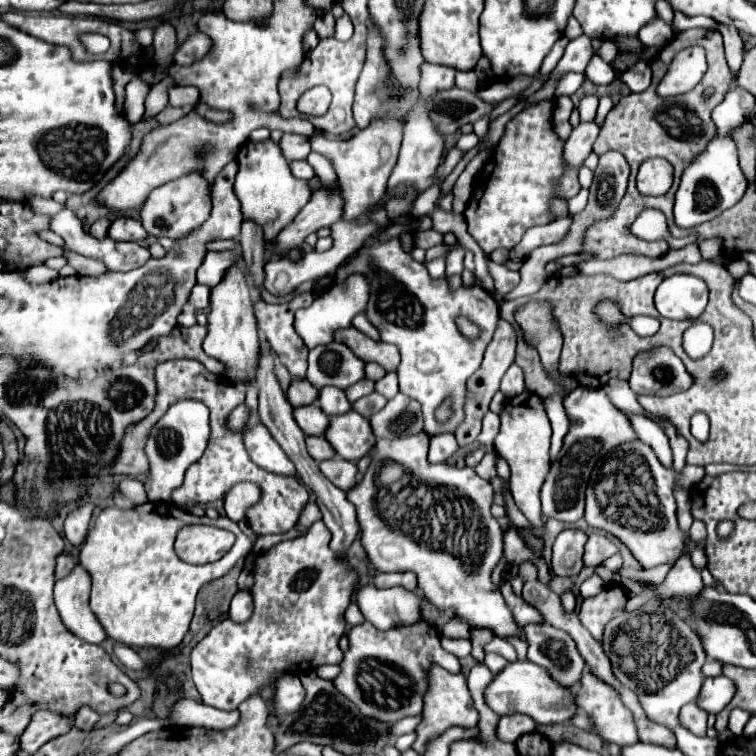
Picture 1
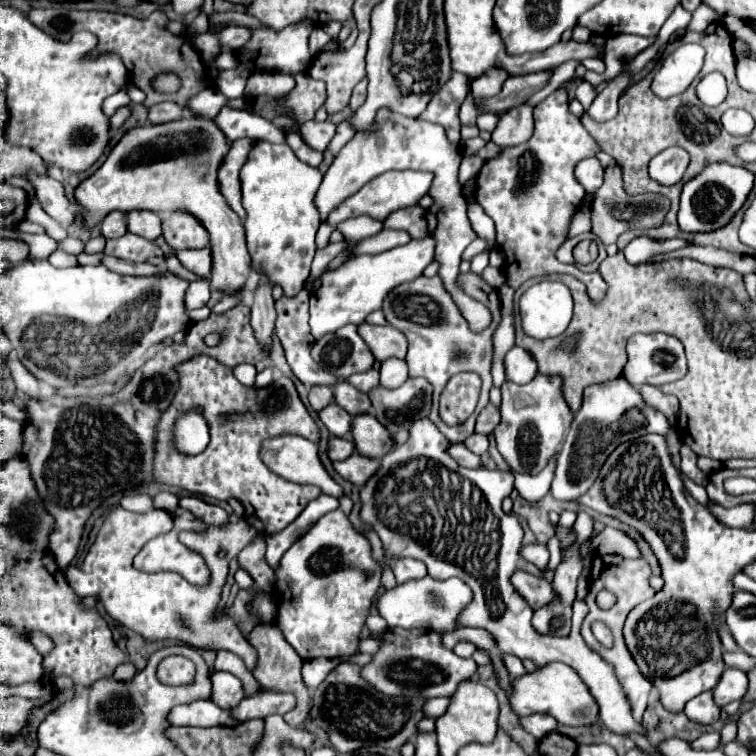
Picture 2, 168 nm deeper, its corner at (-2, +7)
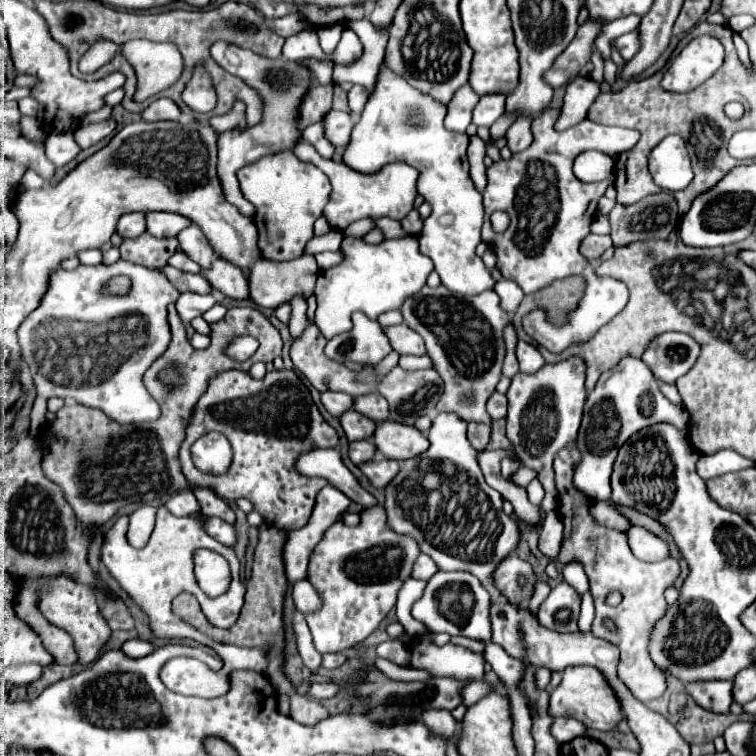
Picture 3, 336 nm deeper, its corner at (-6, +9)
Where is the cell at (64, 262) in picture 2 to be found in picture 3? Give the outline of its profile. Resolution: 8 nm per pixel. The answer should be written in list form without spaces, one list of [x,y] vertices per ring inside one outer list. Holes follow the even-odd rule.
[[[88,249],[88,251],[80,251],[80,255],[76,255],[80,259],[82,265],[98,265],[102,261],[102,253],[98,249]]]

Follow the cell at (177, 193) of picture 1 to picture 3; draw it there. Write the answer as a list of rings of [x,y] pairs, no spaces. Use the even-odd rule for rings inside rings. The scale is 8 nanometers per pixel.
[[[192,223],[192,225],[186,227],[184,231],[180,231],[180,235],[178,235],[176,239],[178,239],[178,243],[180,243],[180,249],[182,249],[190,259],[194,259],[194,261],[202,267],[202,271],[210,267],[212,257],[214,257],[214,251],[210,249],[210,245],[208,245],[204,233],[198,229],[198,225]]]

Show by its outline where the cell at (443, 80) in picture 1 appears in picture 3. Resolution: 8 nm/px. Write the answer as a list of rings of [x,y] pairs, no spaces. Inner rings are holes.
[[[466,83],[464,87],[460,87],[460,91],[456,91],[456,95],[452,97],[452,101],[446,105],[448,113],[446,113],[446,127],[454,133],[464,133],[466,127],[472,123],[472,109],[478,103],[478,93],[470,87],[470,83]]]

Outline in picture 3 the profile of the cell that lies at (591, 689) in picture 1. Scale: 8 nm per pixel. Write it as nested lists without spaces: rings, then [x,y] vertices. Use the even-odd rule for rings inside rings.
[[[570,443],[568,447],[564,447],[554,461],[556,487],[560,491],[558,515],[564,523],[564,541],[562,541],[562,551],[560,551],[558,559],[562,563],[578,559],[584,565],[584,571],[590,579],[590,593],[594,597],[594,607],[596,607],[592,633],[596,637],[610,641],[612,645],[616,645],[620,649],[618,675],[628,685],[628,689],[644,703],[654,701],[666,689],[666,675],[662,669],[658,669],[652,663],[652,659],[648,655],[648,631],[652,629],[652,623],[656,619],[660,619],[660,615],[664,615],[664,609],[666,609],[664,589],[676,581],[678,571],[680,571],[678,561],[666,559],[660,563],[644,563],[632,555],[632,551],[626,543],[626,535],[622,531],[600,527],[590,515],[590,499],[572,485],[572,465],[576,461],[580,461],[576,443]],[[610,591],[622,593],[624,599],[618,607],[608,607],[604,603],[604,599]],[[604,619],[612,619],[618,625],[618,631],[616,633],[608,631],[602,625]]]

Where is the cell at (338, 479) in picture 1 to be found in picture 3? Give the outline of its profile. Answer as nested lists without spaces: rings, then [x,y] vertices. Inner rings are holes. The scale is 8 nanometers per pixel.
[[[376,457],[376,459],[360,465],[360,471],[364,473],[364,477],[374,487],[378,487],[378,489],[386,487],[392,481],[392,477],[396,475],[398,469],[400,469],[400,463],[394,461],[394,459],[386,459],[386,457],[384,459],[382,457]]]

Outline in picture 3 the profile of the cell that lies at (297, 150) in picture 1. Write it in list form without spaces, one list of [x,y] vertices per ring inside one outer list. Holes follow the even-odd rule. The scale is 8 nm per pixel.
[[[332,109],[326,117],[324,117],[324,135],[328,135],[330,143],[334,147],[346,147],[350,141],[350,133],[352,133],[354,121],[348,113],[344,111],[336,111]]]

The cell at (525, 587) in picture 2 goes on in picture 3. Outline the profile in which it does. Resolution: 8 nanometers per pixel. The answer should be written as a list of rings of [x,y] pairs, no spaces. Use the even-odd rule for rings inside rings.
[[[516,553],[514,555],[508,555],[500,567],[496,569],[494,573],[494,581],[496,581],[496,587],[508,597],[510,603],[518,605],[520,599],[532,599],[534,595],[534,585],[536,585],[536,575],[530,567],[530,563],[522,561]],[[524,575],[524,579],[528,579],[528,587],[520,587],[520,581],[518,577]]]

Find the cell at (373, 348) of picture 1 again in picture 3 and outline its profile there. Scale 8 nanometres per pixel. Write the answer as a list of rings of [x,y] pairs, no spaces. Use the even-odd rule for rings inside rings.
[[[404,323],[386,327],[384,333],[388,335],[388,341],[394,347],[394,351],[400,355],[424,355],[426,353],[422,337]]]

